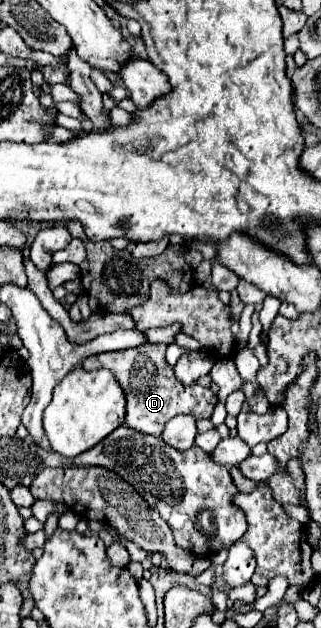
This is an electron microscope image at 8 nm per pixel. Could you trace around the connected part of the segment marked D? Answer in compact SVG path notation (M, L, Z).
M140 345L124 351L110 351L110 353L100 353L92 355L86 361L82 361L82 367L86 371L96 371L96 369L110 369L112 375L118 379L118 383L124 389L126 395L126 421L124 425L146 433L160 437L164 431L164 425L180 413L192 415L196 419L210 419L214 405L216 405L216 395L210 389L204 389L200 385L184 387L176 381L172 365L166 361L166 349L168 345Z

